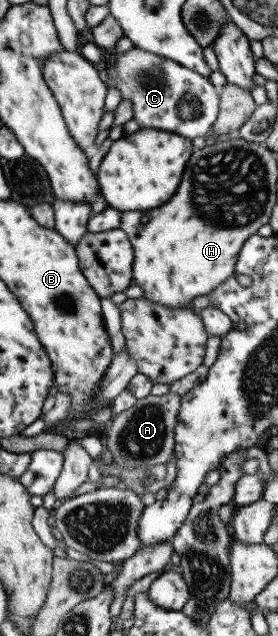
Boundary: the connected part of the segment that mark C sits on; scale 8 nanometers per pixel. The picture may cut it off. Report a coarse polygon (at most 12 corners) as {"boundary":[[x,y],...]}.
{"boundary":[[134,47],[107,86],[140,129],[206,138],[219,90],[208,77]]}

